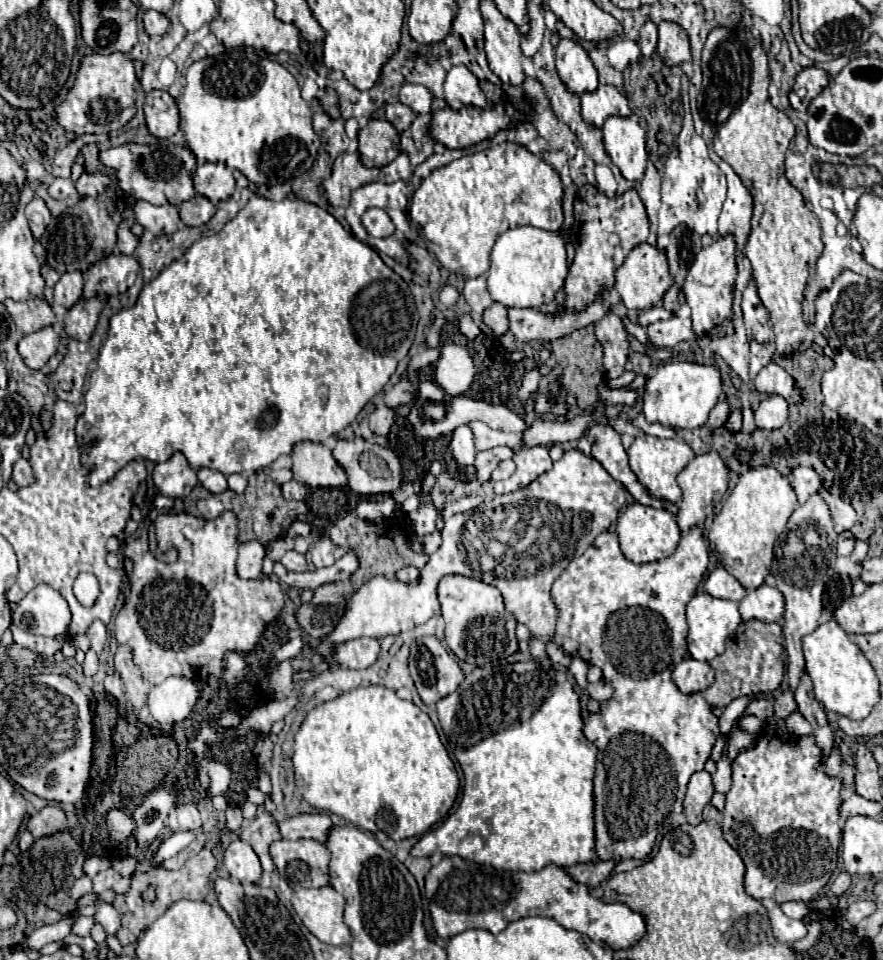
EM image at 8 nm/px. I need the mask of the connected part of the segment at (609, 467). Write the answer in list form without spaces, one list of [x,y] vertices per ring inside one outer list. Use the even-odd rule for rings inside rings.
[[[595,423],[593,427],[587,429],[587,439],[593,447],[591,449],[593,459],[597,459],[603,465],[603,469],[633,495],[633,499],[637,503],[649,505],[649,507],[661,507],[661,509],[667,509],[671,513],[677,513],[677,505],[653,497],[637,481],[635,473],[629,469],[629,459],[627,459],[623,445],[621,445],[621,437],[613,427],[609,427],[605,423]]]

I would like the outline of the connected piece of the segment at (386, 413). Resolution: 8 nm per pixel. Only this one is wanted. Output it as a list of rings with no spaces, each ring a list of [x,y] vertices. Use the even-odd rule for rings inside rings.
[[[387,405],[377,407],[377,409],[369,415],[369,427],[371,427],[371,431],[373,431],[375,435],[383,435],[383,437],[387,437],[393,421],[395,421],[395,411],[393,411],[391,407],[387,407]]]

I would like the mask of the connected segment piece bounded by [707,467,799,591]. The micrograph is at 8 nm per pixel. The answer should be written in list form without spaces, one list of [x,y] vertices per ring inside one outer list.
[[[761,467],[749,469],[739,475],[735,489],[729,493],[721,511],[715,515],[713,527],[707,537],[715,545],[717,561],[747,591],[757,589],[771,571],[773,545],[797,505],[797,495],[793,493],[789,479],[773,467]]]

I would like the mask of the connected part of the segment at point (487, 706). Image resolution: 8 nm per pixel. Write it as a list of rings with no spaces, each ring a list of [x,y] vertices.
[[[525,661],[525,663],[505,663],[503,667],[495,669],[493,667],[477,667],[473,669],[465,681],[447,697],[437,701],[437,713],[439,721],[443,727],[443,733],[453,741],[455,745],[455,759],[459,761],[463,775],[465,775],[465,787],[463,787],[463,799],[459,803],[459,809],[455,813],[447,816],[443,825],[426,832],[419,843],[413,847],[411,855],[415,857],[431,857],[433,853],[441,855],[459,855],[463,859],[491,865],[495,869],[505,869],[505,871],[539,871],[549,863],[555,863],[559,867],[569,867],[575,863],[585,863],[595,859],[595,819],[593,819],[593,777],[595,777],[595,755],[597,747],[587,741],[583,735],[583,719],[581,719],[581,703],[579,695],[573,689],[573,683],[567,679],[563,671],[557,671],[553,667],[543,667],[537,661]]]

